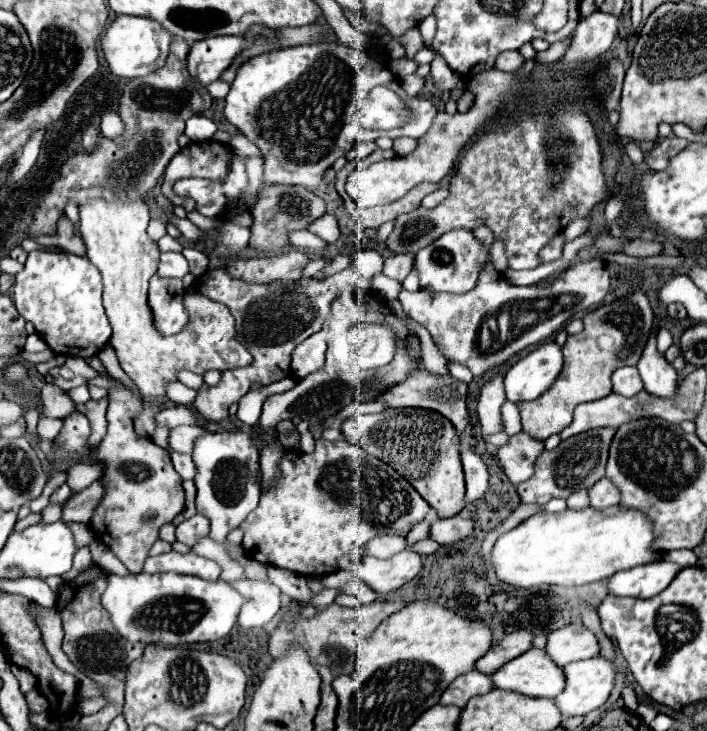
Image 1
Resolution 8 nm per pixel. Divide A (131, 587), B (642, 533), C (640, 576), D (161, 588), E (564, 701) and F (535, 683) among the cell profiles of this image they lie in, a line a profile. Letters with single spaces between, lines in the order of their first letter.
A D
B
C
E
F

